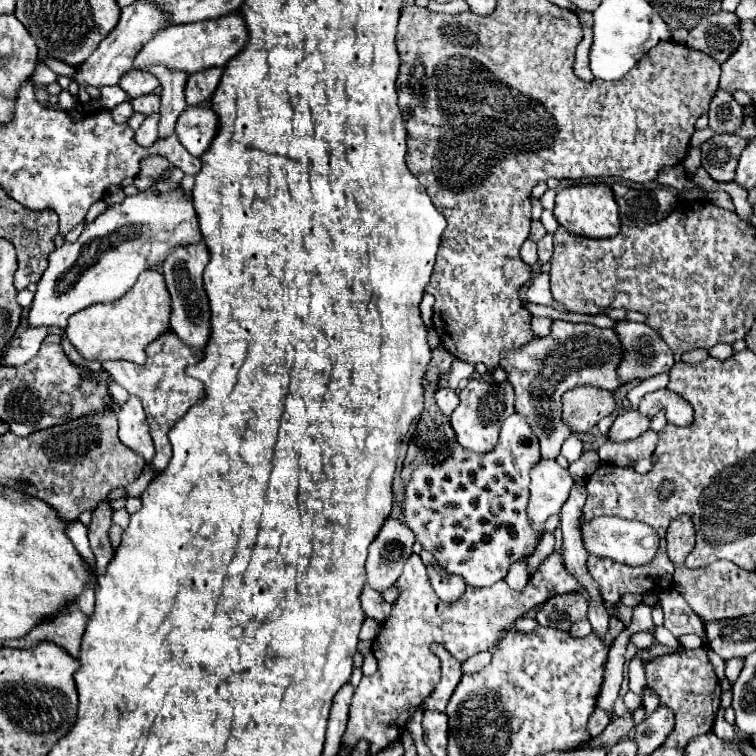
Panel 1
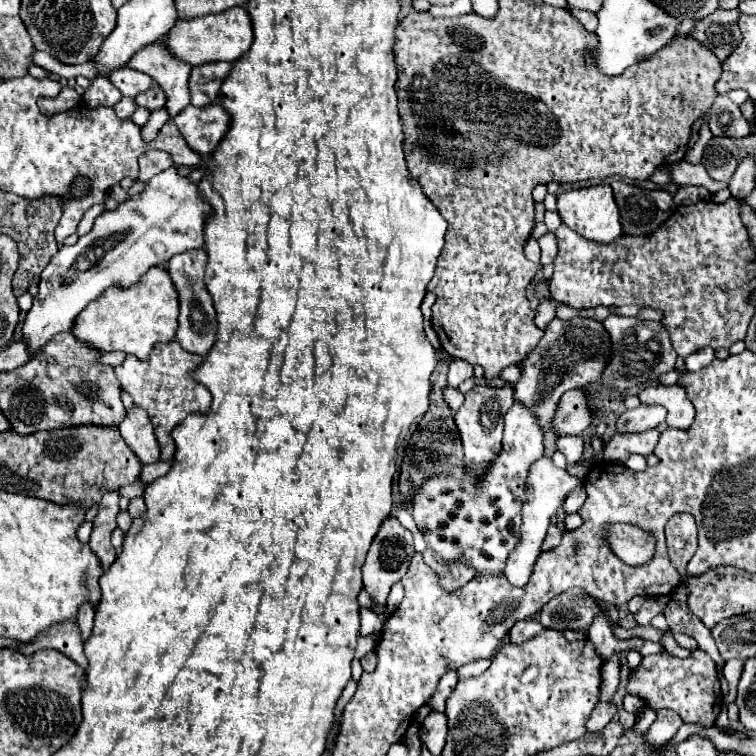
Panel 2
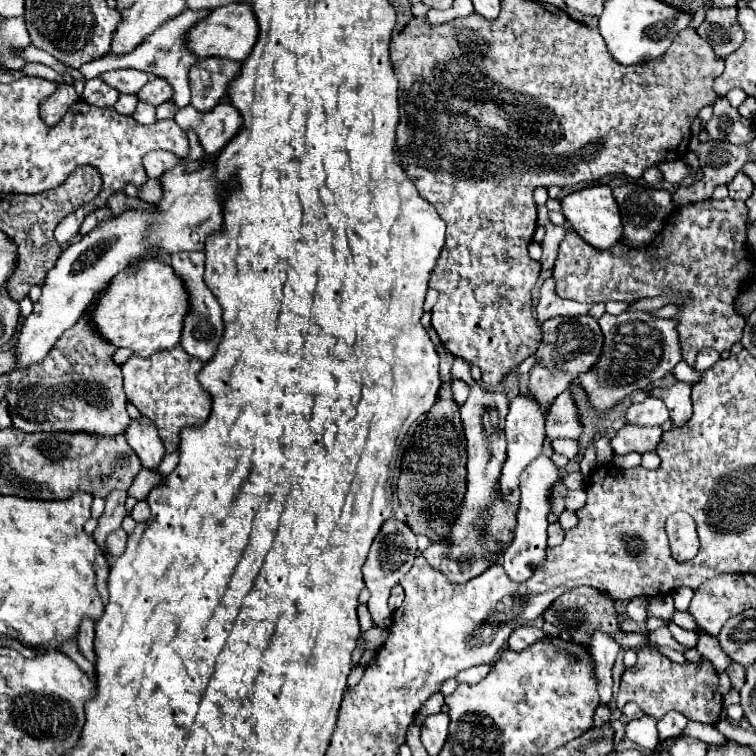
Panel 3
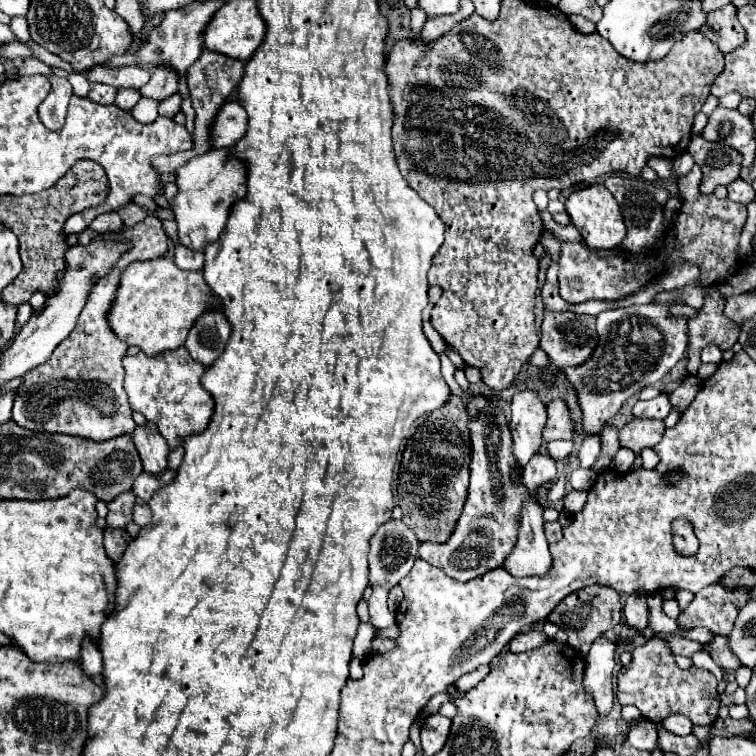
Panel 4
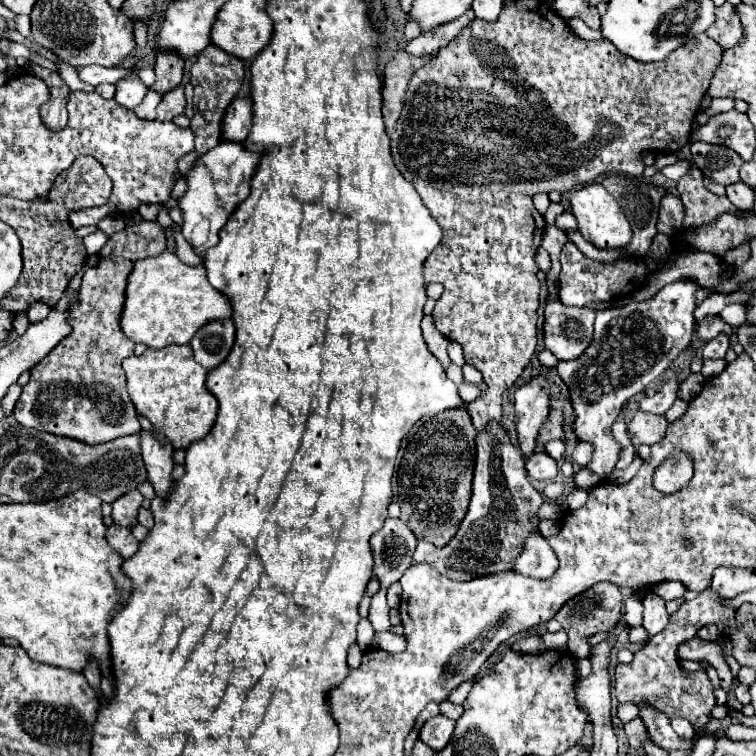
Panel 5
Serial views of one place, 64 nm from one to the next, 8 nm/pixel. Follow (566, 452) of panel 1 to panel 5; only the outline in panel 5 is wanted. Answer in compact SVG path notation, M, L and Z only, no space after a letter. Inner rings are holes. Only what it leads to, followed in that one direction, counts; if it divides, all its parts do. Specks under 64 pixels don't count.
M552 440L544 445L544 449L547 454L552 456L552 458L560 460L560 458L564 456L564 450L566 450L566 446L562 444L561 440Z

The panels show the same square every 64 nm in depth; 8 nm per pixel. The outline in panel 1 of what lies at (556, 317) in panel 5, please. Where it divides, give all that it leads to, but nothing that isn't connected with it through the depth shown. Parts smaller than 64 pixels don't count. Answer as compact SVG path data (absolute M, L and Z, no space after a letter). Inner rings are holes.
M554 320L548 336L532 340L520 348L520 352L506 352L506 356L502 356L500 366L508 372L508 380L516 392L516 412L526 416L536 432L542 458L556 458L562 442L572 434L560 416L562 394L578 386L598 386L604 390L620 388L616 378L620 358L622 346L610 328L604 330L594 324L576 324L566 320Z

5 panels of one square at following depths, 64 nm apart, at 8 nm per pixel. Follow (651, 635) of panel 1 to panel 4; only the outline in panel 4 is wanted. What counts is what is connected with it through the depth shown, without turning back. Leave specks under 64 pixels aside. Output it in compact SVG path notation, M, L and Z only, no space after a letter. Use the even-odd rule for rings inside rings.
M598 638L594 640L588 656L586 656L586 674L584 674L584 690L592 696L594 706L600 718L606 718L612 710L612 668L614 668L614 648L616 644Z

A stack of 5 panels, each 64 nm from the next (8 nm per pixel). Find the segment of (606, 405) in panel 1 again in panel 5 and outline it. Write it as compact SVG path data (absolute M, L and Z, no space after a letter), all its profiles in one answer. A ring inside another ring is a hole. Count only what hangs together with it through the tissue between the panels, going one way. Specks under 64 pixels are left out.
M550 410L548 420L542 424L538 432L538 444L546 444L550 440L560 440L562 434L562 412L560 410Z

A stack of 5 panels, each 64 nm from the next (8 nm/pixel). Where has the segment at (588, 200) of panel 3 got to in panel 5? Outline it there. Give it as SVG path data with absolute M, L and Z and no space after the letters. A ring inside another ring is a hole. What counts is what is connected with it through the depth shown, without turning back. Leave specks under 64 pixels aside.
M588 184L570 196L570 210L578 220L580 234L592 242L598 248L614 250L614 248L624 248L632 240L632 226L628 224L624 212L616 208L616 200L604 190L602 184Z

